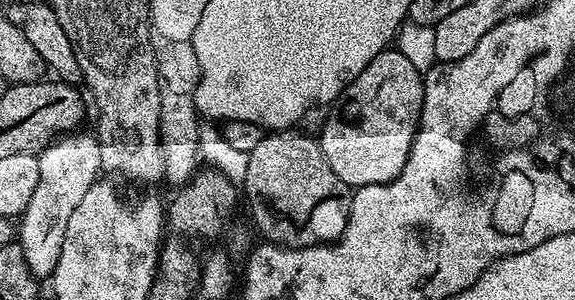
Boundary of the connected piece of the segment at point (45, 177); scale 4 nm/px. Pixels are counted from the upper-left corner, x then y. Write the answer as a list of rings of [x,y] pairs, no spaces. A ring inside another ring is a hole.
[[[82,133],[63,134],[42,148],[38,155],[40,181],[36,181],[36,193],[32,193],[28,209],[20,216],[22,224],[19,222],[16,227],[17,242],[24,249],[24,261],[28,261],[28,269],[32,269],[35,277],[53,276],[68,221],[76,205],[80,205],[80,197],[84,197],[84,193],[100,179],[102,162],[98,140],[93,134],[78,134]]]

